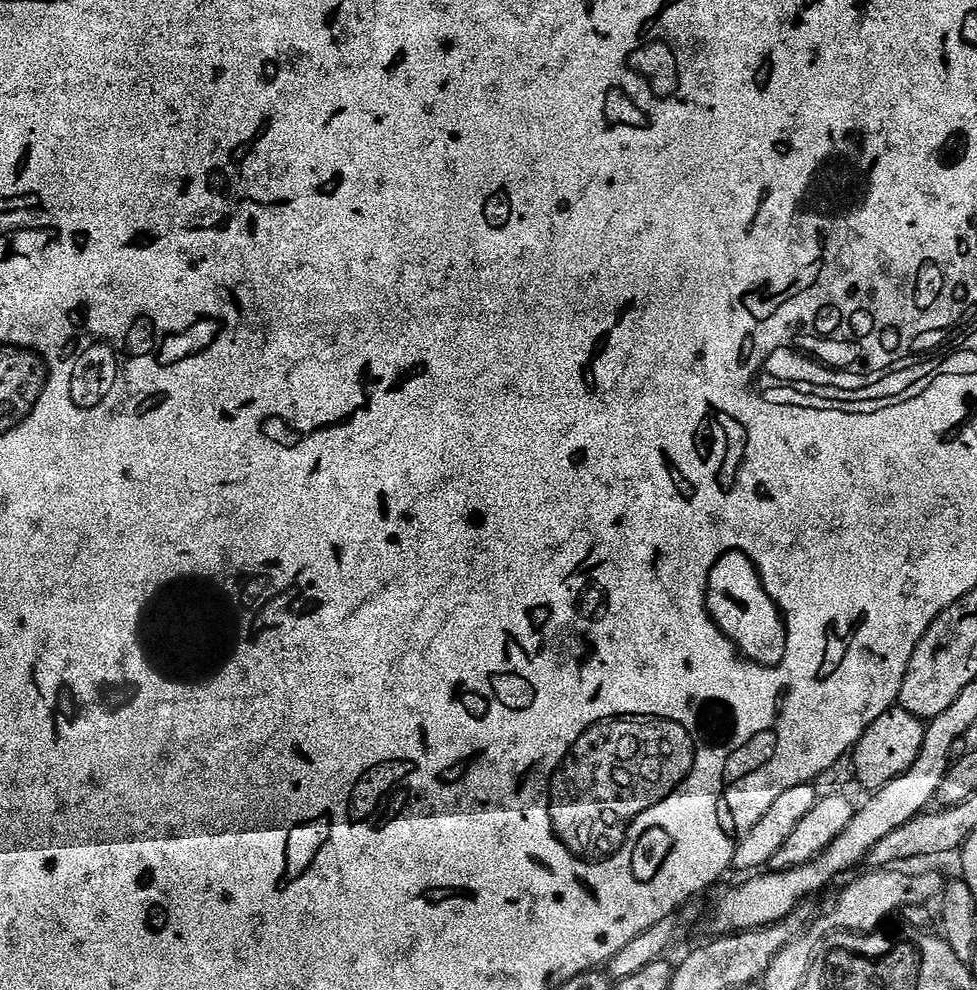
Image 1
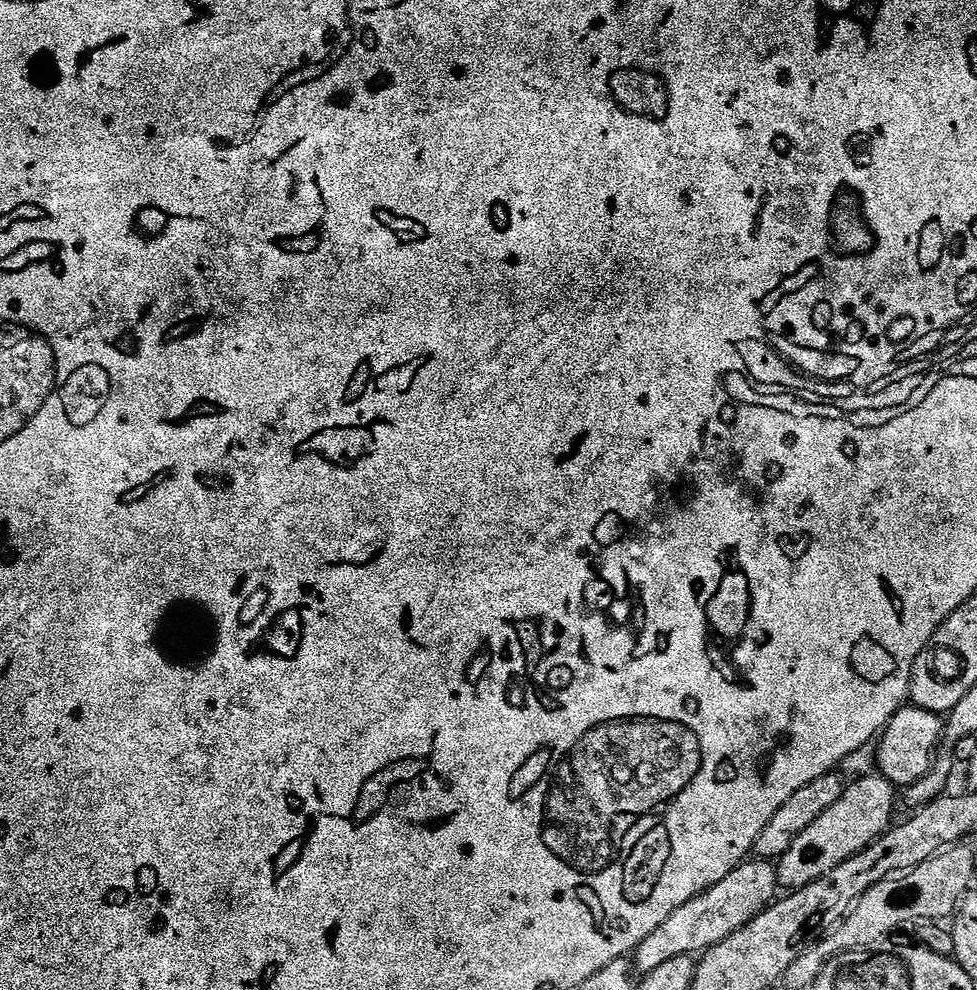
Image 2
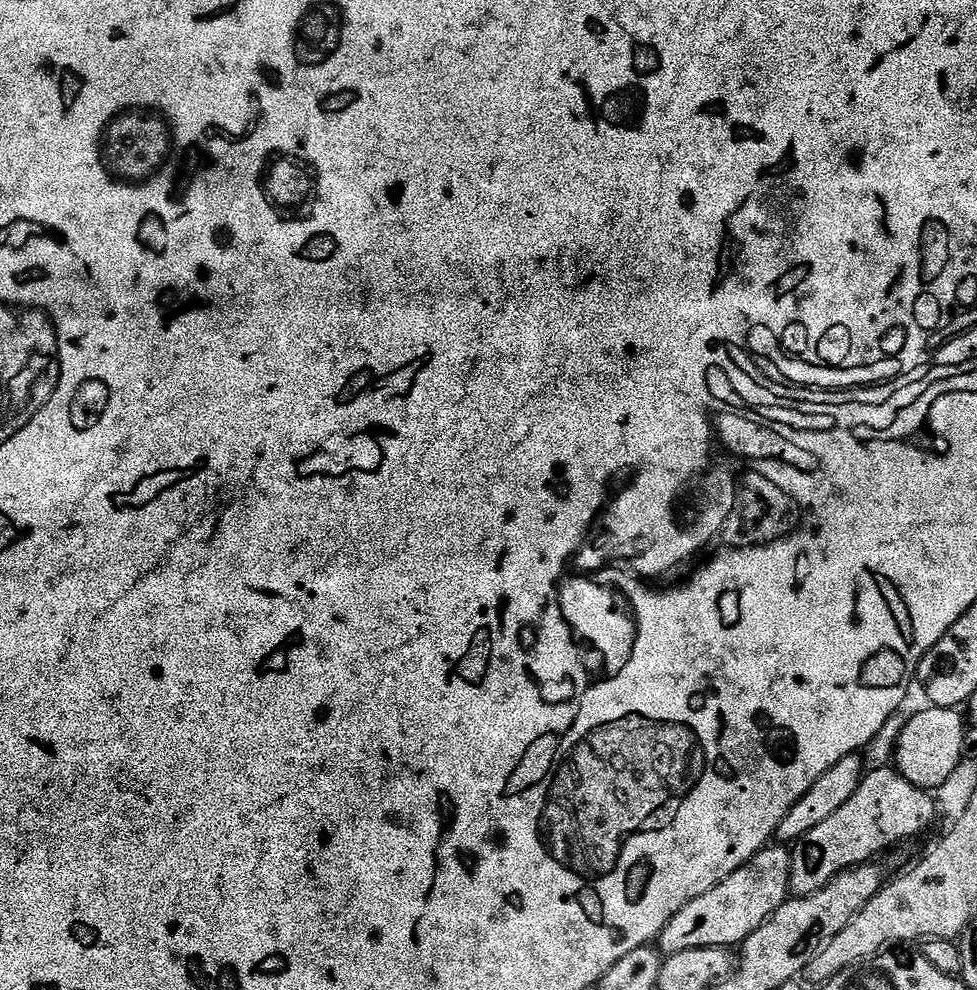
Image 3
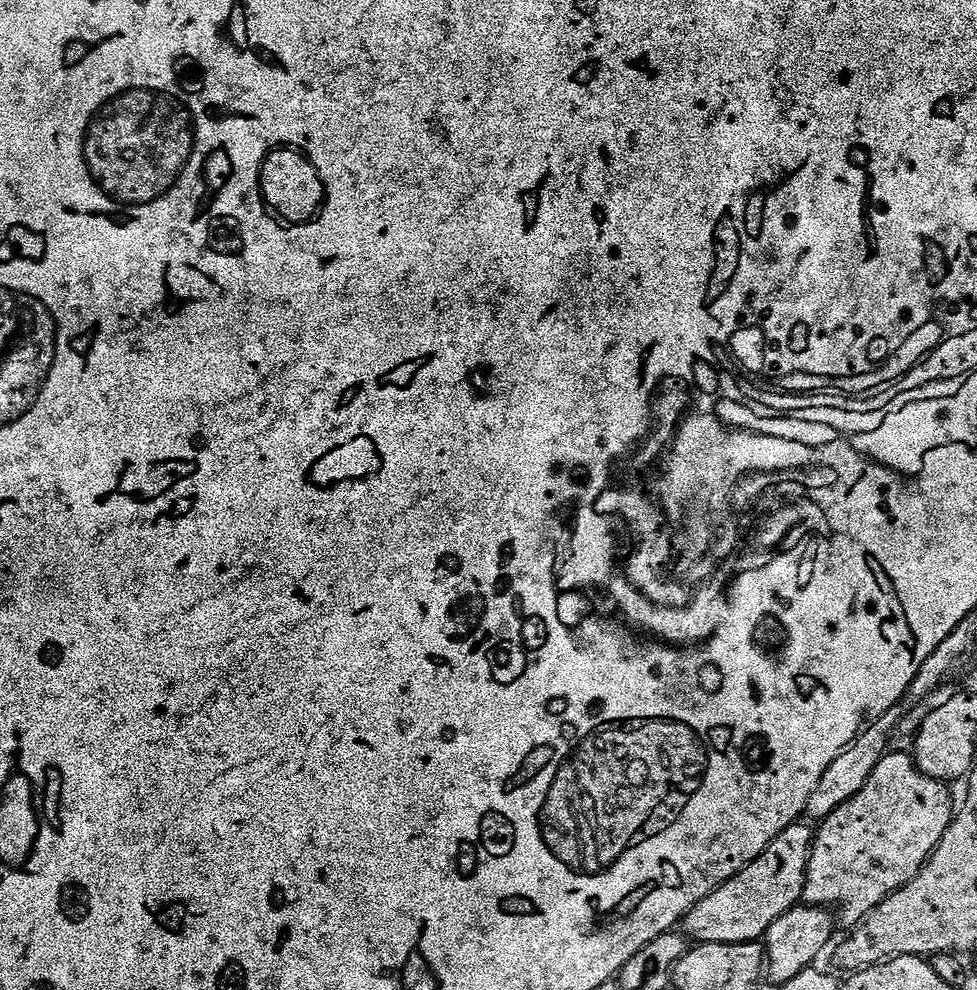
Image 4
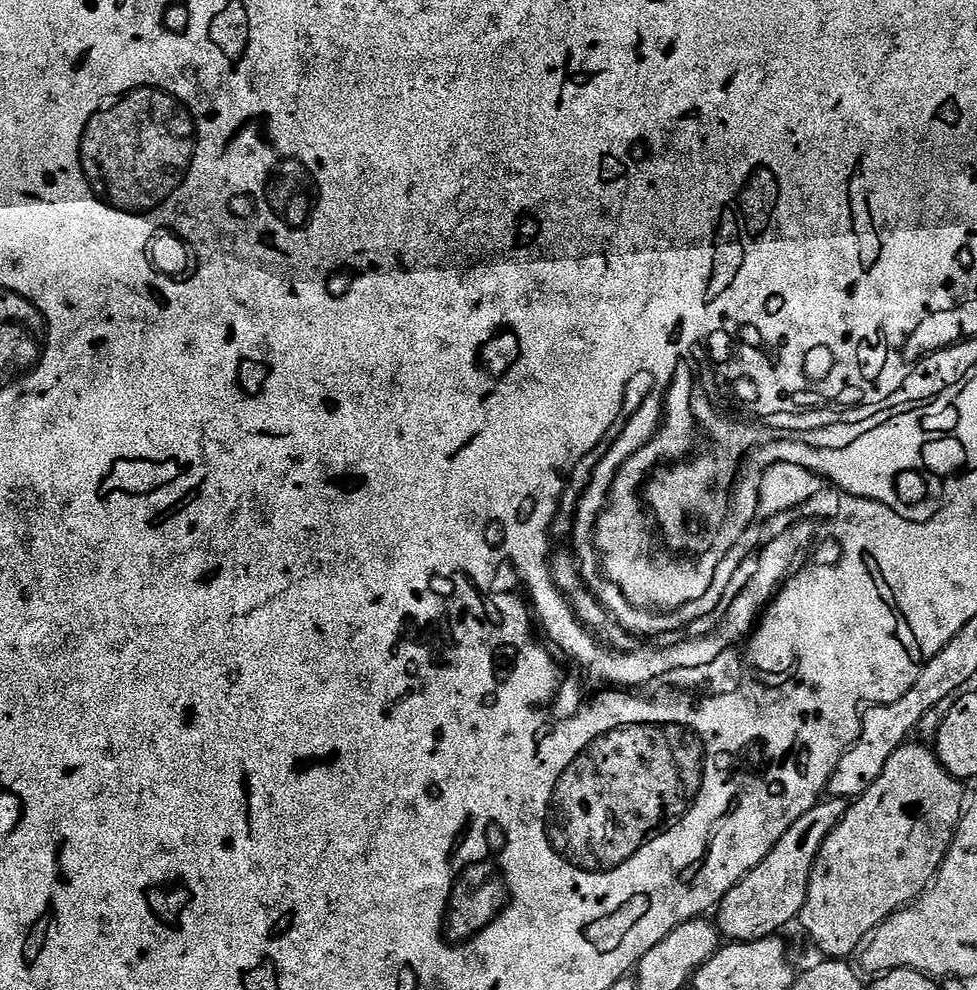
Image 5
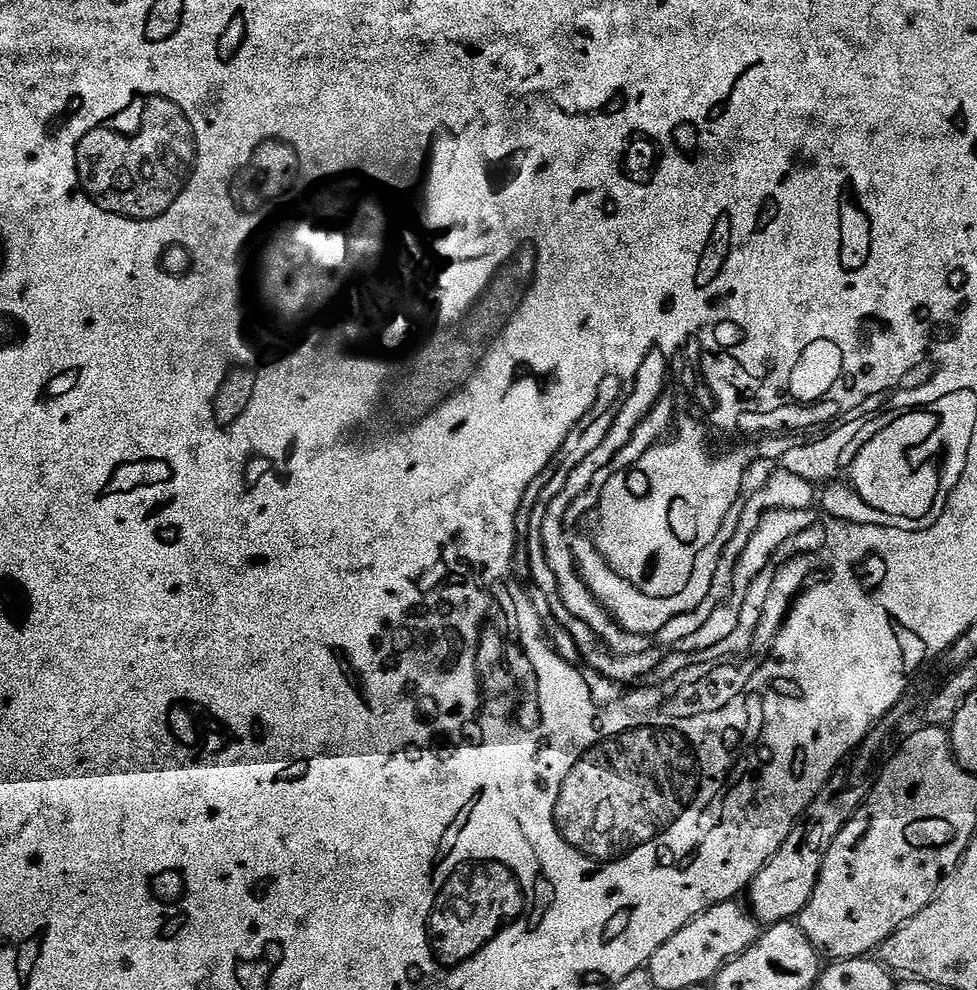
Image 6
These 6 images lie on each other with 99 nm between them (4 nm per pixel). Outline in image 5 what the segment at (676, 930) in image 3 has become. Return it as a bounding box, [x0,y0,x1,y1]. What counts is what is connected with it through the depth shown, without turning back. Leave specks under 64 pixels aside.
[714,799,848,941]

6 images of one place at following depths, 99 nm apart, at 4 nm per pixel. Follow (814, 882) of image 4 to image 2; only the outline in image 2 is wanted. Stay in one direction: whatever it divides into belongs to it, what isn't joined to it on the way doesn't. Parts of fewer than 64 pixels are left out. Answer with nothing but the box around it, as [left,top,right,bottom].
[775,774,897,890]

